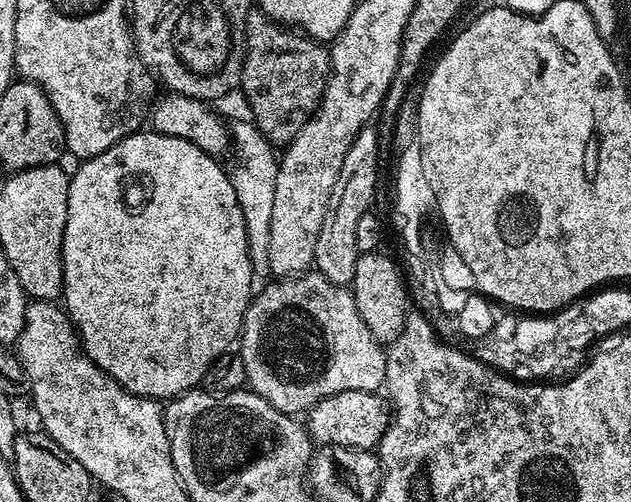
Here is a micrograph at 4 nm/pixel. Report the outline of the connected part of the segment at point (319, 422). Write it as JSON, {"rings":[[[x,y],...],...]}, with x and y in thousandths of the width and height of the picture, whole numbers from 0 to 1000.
{"rings":[[[536,779],[536,787],[523,787],[487,817],[487,831],[488,867],[502,888],[540,886],[594,896],[615,855],[618,807],[601,781]]]}

